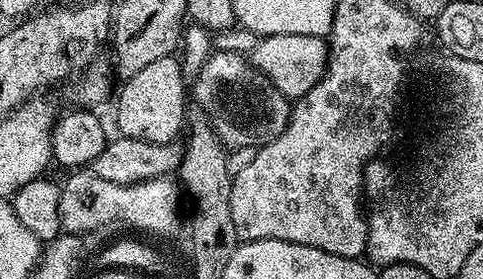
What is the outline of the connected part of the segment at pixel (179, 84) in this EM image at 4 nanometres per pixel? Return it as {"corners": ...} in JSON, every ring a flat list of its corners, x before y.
{"corners":[[175,54,158,57,134,77,123,80,124,88,115,96,116,127,125,139,137,139,147,143,172,143,175,135,184,127,184,78,186,72]]}

